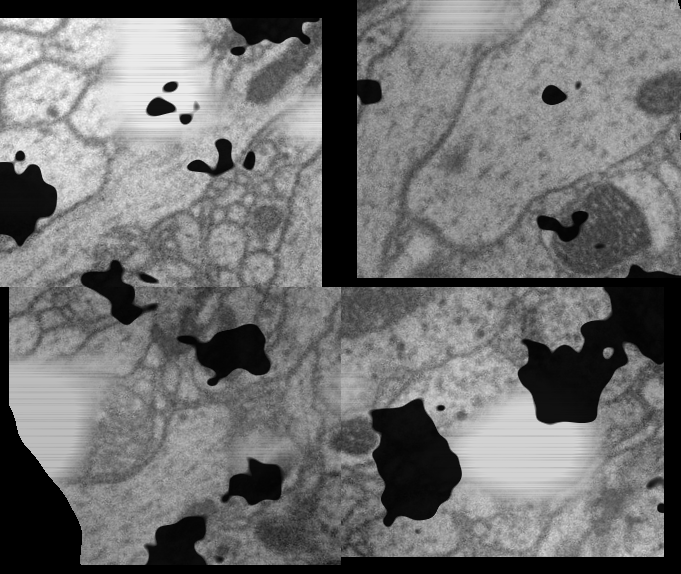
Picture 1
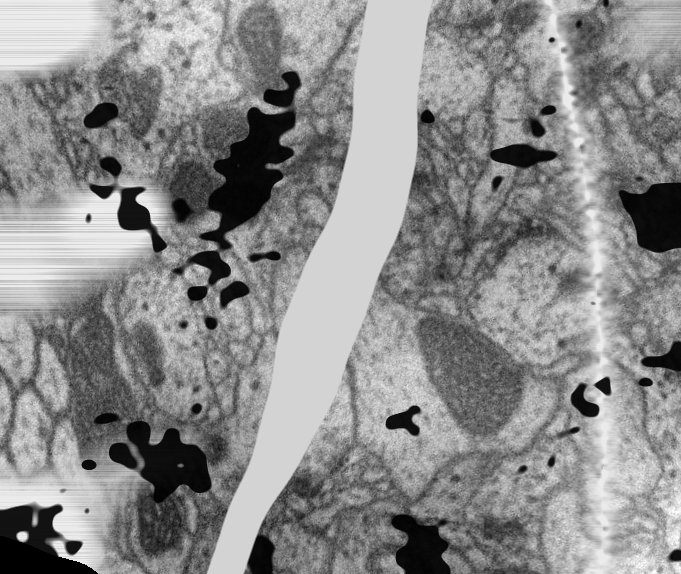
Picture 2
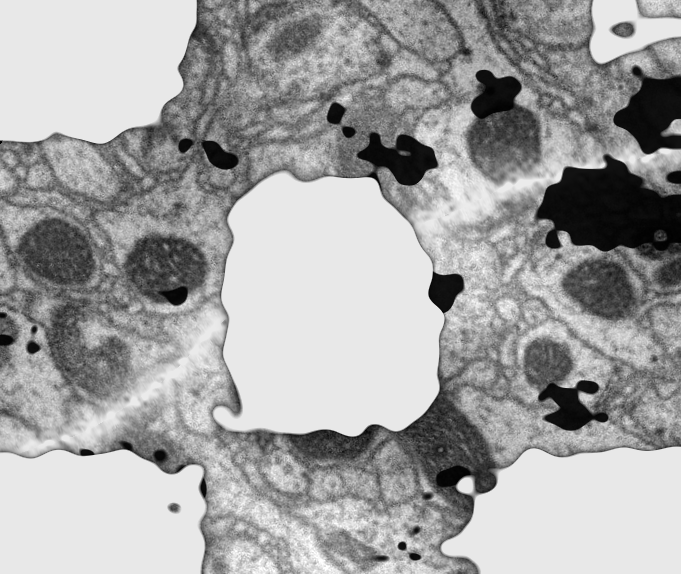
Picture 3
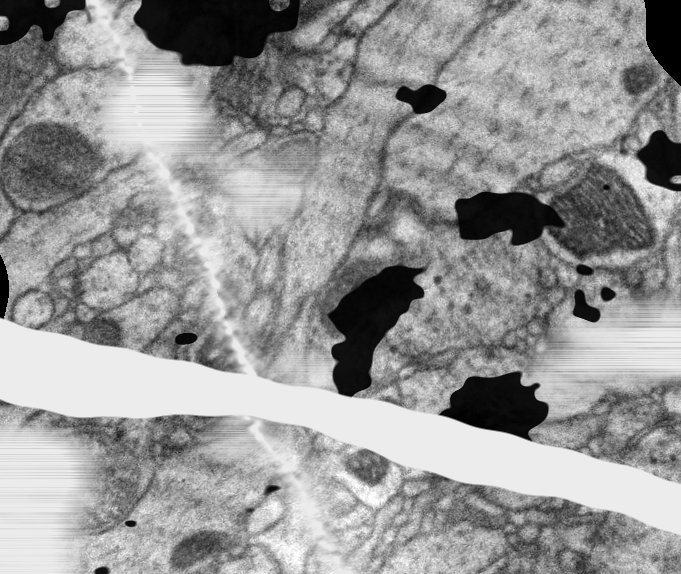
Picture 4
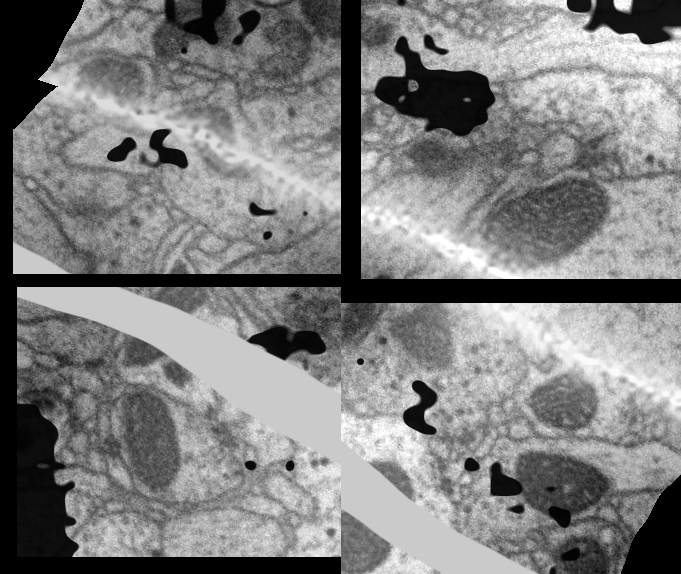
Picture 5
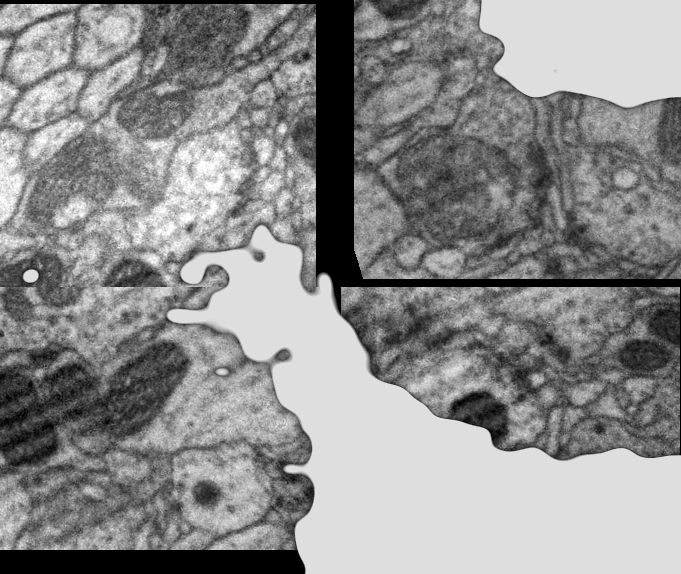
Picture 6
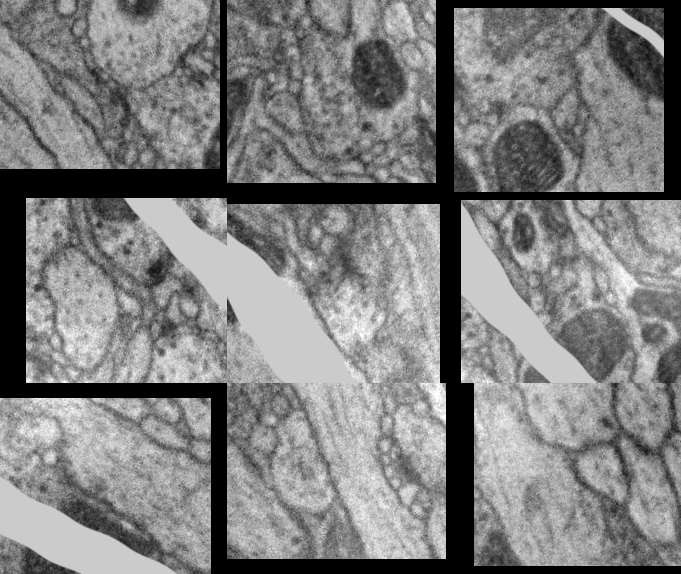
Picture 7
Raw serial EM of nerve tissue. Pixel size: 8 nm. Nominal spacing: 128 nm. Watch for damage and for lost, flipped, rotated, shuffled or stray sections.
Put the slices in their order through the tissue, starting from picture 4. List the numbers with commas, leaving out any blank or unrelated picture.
4, 1, 7, 5, 3, 6, 2

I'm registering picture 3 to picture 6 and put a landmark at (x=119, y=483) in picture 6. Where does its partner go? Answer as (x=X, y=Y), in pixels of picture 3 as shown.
(x=455, y=371)

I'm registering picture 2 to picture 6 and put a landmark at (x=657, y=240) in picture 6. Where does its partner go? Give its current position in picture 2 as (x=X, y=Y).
(x=560, y=481)

